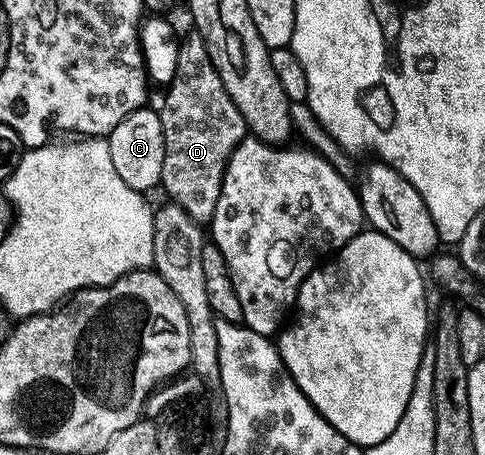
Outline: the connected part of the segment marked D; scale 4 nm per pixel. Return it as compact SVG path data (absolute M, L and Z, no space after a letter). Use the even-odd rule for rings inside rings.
M193 34L178 46L178 70L168 85L170 93L160 107L162 117L162 133L164 134L164 166L162 167L161 187L171 201L179 204L195 222L209 222L214 218L216 202L222 193L222 179L226 173L226 162L231 154L238 149L238 143L245 140L248 129L236 102L228 98L228 90L220 82L220 74L210 65L205 39Z

